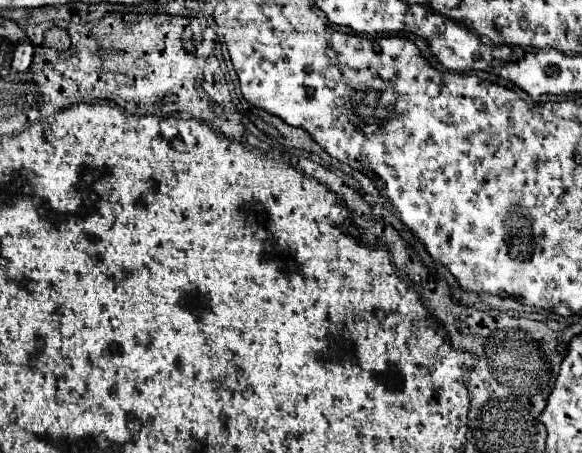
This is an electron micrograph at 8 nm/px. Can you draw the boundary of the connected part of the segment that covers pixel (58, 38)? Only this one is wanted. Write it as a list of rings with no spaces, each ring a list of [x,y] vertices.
[[[57,26],[49,28],[45,34],[43,34],[43,42],[53,48],[53,50],[69,50],[71,46],[71,40],[69,40],[69,34]]]

